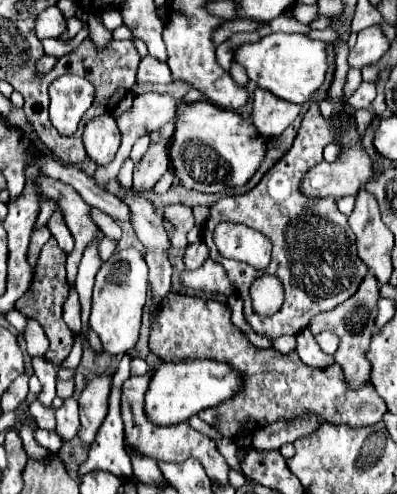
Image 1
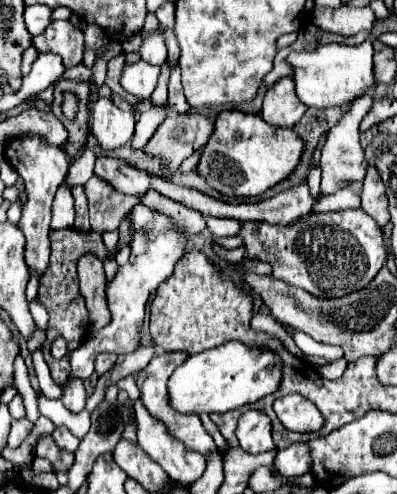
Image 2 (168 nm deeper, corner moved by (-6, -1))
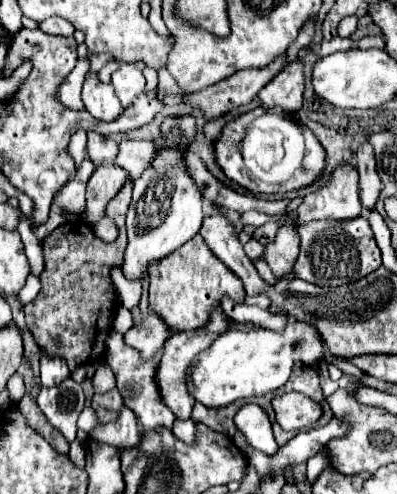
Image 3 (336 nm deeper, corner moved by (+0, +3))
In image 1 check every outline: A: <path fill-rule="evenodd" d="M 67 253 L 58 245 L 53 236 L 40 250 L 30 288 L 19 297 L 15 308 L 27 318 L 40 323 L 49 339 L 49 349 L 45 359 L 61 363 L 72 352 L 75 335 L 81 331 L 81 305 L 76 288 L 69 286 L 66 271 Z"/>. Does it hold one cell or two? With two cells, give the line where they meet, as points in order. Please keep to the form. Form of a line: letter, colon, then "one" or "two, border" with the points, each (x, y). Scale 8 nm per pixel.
A: two, border (69, 286), (67, 296), (62, 304), (62, 319), (74, 335)

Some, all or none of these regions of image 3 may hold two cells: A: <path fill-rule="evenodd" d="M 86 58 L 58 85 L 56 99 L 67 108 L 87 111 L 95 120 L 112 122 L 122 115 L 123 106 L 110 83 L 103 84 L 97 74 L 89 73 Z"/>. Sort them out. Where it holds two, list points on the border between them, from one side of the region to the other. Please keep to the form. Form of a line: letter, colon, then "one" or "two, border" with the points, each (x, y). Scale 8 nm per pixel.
A: two, border (88, 73), (84, 76), (80, 93), (85, 110)

